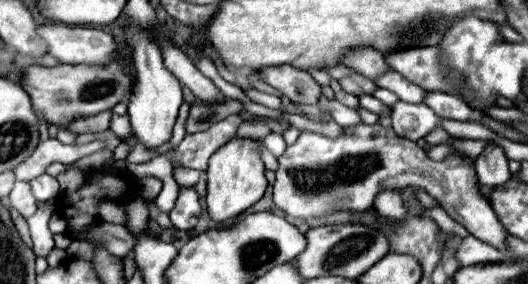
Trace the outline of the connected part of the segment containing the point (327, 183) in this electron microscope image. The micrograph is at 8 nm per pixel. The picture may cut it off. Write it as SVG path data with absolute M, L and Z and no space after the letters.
M380 124L344 128L344 134L334 140L314 132L302 132L296 144L288 146L278 158L280 166L276 170L274 204L290 216L312 218L340 210L340 202L344 210L366 210L372 206L374 196L384 188L420 186L472 236L504 252L508 232L498 222L486 196L480 194L474 160L454 150L444 160L434 161L416 144L396 136L392 128Z

